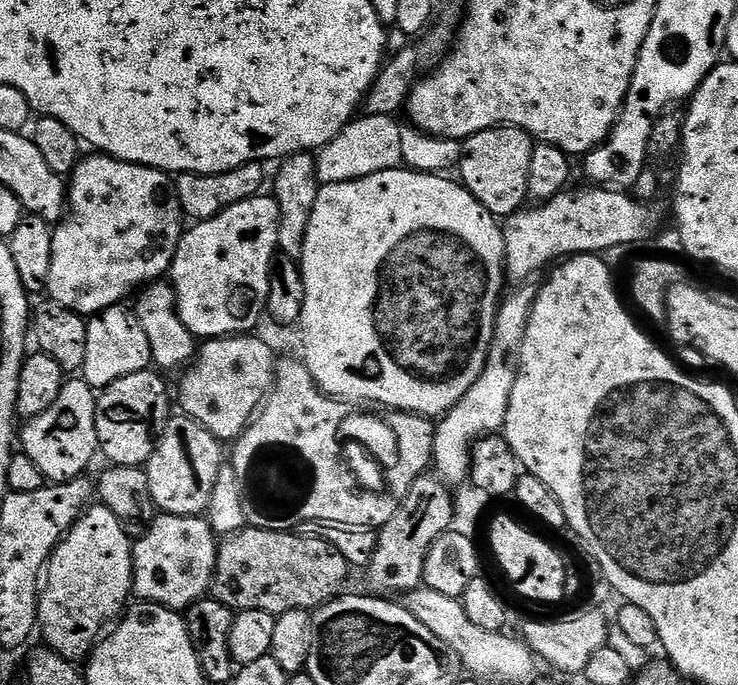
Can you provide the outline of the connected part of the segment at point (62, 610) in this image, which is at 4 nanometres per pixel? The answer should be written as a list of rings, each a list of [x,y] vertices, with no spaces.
[[[89,507],[57,544],[38,596],[39,635],[44,635],[47,647],[69,662],[83,661],[91,653],[101,633],[125,611],[124,603],[134,592],[134,544],[128,541],[129,529],[109,508],[99,507]]]

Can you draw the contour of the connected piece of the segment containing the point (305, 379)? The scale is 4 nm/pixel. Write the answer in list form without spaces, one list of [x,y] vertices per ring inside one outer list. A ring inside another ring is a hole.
[[[299,359],[283,360],[276,365],[274,383],[258,415],[244,429],[243,436],[235,441],[230,463],[237,475],[242,510],[251,527],[271,532],[290,532],[306,522],[341,524],[347,528],[370,528],[383,526],[390,515],[389,509],[380,504],[364,504],[364,492],[360,484],[348,473],[340,461],[343,444],[357,444],[372,452],[378,463],[384,464],[384,480],[388,488],[397,494],[408,491],[409,484],[429,467],[434,456],[431,419],[407,412],[389,411],[380,416],[363,416],[360,412],[348,412],[349,405],[324,395],[312,381],[308,369]]]

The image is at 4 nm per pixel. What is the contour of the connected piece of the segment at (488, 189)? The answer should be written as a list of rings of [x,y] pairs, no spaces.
[[[501,126],[482,130],[463,141],[458,156],[459,179],[470,194],[497,218],[507,218],[521,211],[528,200],[532,135],[520,128]]]

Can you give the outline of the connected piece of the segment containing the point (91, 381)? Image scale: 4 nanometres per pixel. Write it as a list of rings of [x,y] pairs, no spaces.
[[[123,307],[107,308],[87,321],[86,358],[82,369],[82,379],[93,390],[110,387],[118,378],[138,374],[149,367],[152,351],[146,334],[131,315],[123,312]]]

